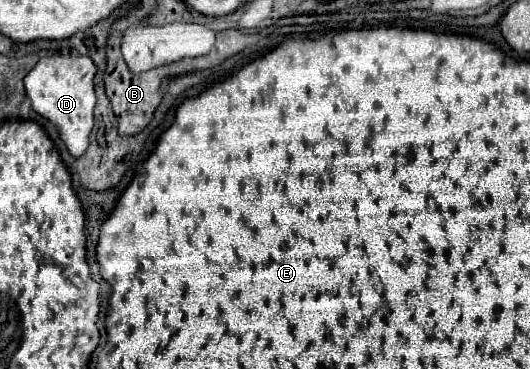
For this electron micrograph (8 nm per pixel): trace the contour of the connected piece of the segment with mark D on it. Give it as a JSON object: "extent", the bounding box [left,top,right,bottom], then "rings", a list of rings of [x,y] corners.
{"extent":[25,53,95,157],"rings":[[[53,53],[37,61],[37,65],[25,77],[25,93],[33,103],[33,109],[53,121],[59,127],[61,139],[65,141],[71,155],[79,157],[87,149],[87,137],[93,129],[93,107],[95,107],[95,93],[93,93],[93,77],[95,77],[95,63],[87,55],[79,53]]]}

